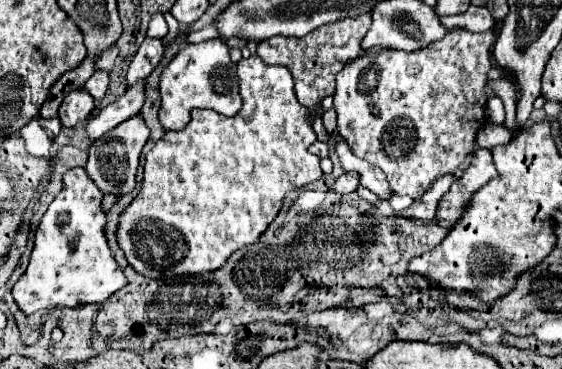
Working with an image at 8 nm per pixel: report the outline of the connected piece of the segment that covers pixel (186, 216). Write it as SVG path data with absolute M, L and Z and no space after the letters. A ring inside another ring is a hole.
M258 56L242 58L238 62L238 78L240 78L240 90L242 90L242 98L244 98L244 108L242 108L242 112L238 116L226 118L226 116L222 116L222 114L218 114L214 110L194 110L194 116L192 116L190 124L182 132L166 132L164 138L160 138L154 144L154 148L148 152L148 156L146 156L142 190L134 198L134 202L124 210L124 214L120 216L120 228L118 228L118 242L120 242L120 246L122 246L124 254L126 254L126 260L142 276L150 276L150 278L188 276L188 274L204 274L204 272L212 272L212 270L222 268L226 264L226 260L236 250L258 242L262 232L266 232L266 228L280 214L284 198L286 198L286 194L290 190L302 188L306 184L312 184L312 182L316 182L316 180L320 180L324 176L324 172L320 170L320 158L308 152L308 146L316 142L316 134L314 134L314 130L310 126L308 116L316 114L316 112L322 112L320 104L314 110L302 108L302 104L298 104L298 98L294 96L294 78L290 76L290 70L284 68L284 66L268 66Z

